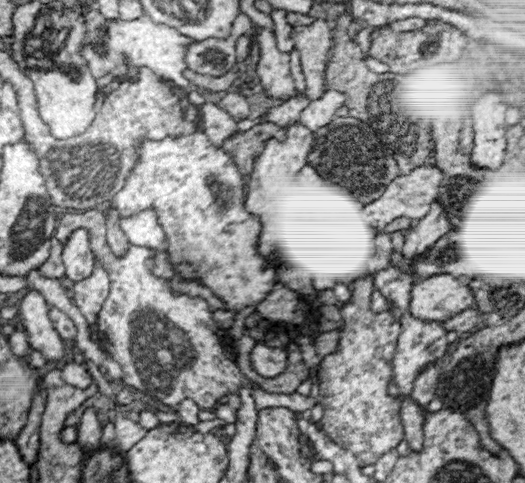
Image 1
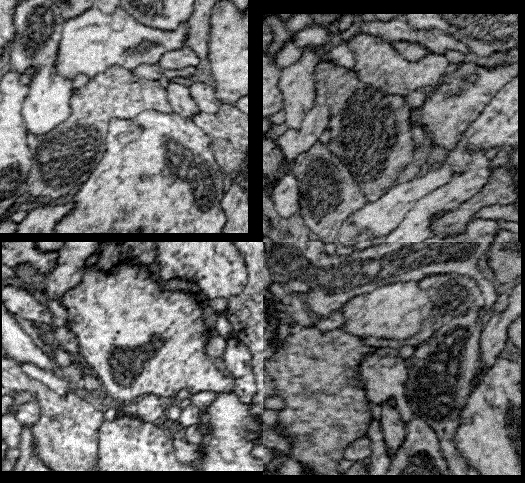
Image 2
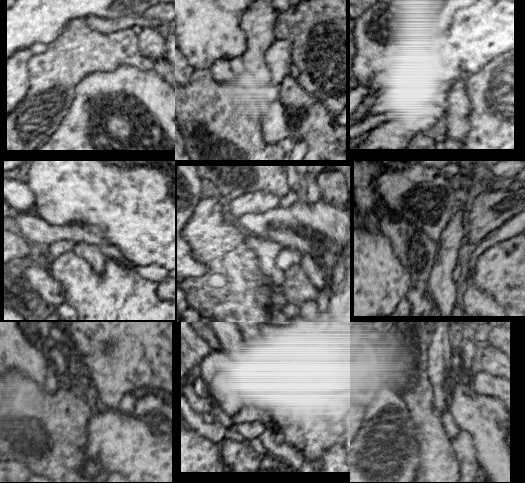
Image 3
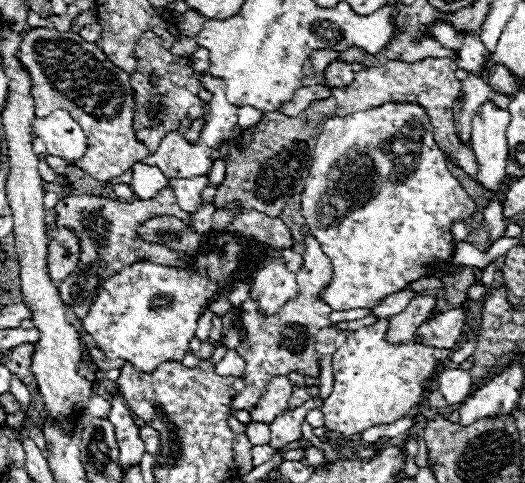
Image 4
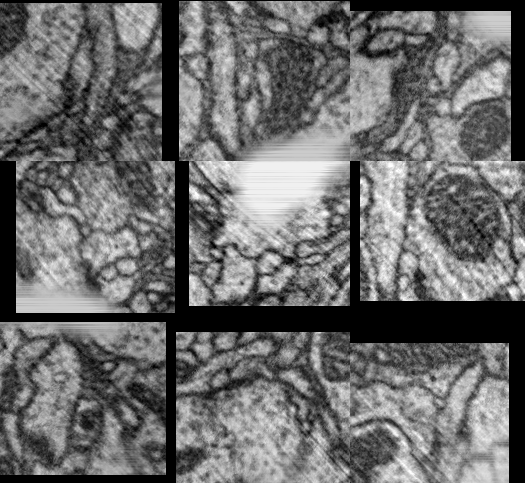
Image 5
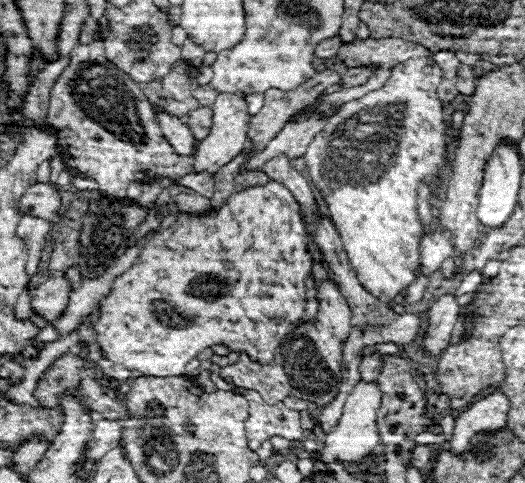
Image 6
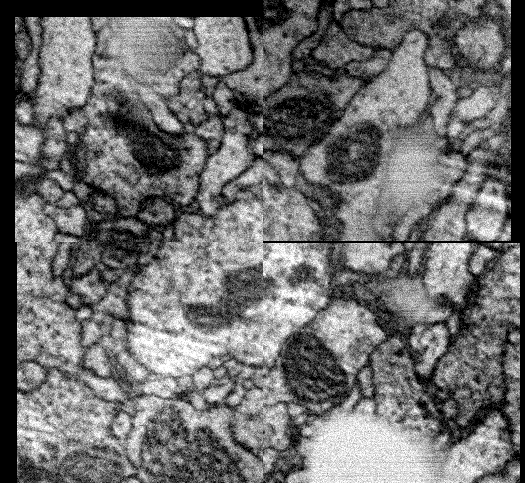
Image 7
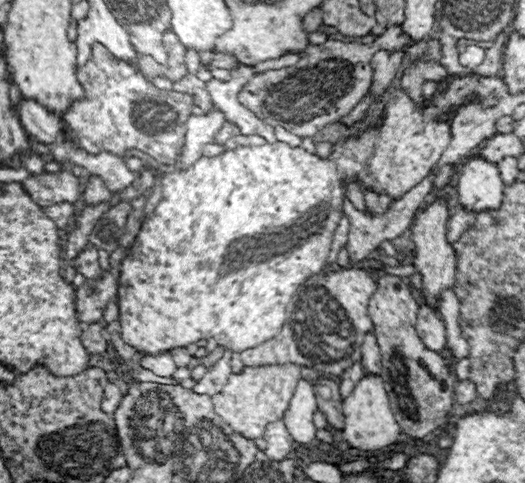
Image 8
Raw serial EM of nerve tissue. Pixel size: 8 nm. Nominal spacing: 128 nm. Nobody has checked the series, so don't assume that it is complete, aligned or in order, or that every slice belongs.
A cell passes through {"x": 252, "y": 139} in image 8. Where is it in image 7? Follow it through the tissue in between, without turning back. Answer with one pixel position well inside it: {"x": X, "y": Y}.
{"x": 261, "y": 191}

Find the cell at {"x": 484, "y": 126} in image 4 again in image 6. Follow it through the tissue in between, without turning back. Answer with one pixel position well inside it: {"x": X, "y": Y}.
{"x": 500, "y": 187}

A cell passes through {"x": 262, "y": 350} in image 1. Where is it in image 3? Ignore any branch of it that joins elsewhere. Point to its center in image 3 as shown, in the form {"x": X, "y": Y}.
{"x": 231, "y": 343}

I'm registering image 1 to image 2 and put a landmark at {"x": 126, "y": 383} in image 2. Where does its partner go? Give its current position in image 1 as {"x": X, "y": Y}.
{"x": 161, "y": 399}

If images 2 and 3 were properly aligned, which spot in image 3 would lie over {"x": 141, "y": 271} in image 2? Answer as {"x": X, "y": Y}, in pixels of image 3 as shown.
{"x": 114, "y": 248}

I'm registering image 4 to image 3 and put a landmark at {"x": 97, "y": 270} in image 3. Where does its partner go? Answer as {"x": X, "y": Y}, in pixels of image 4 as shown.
{"x": 409, "y": 311}

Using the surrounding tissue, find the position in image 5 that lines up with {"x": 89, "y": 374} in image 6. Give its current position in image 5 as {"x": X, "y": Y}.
{"x": 80, "y": 357}

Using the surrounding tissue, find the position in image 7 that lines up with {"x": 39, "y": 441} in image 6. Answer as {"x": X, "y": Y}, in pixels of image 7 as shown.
{"x": 48, "y": 428}

